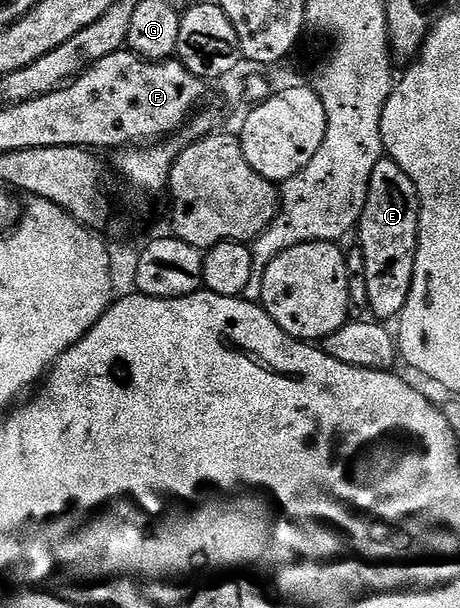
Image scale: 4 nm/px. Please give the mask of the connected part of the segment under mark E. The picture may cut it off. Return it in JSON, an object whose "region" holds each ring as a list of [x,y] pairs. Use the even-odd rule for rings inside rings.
{"region":[[[382,159],[370,175],[366,207],[360,216],[358,247],[366,259],[366,295],[368,309],[376,319],[399,318],[406,307],[414,279],[416,240],[420,234],[420,200],[416,184],[391,159]]]}

